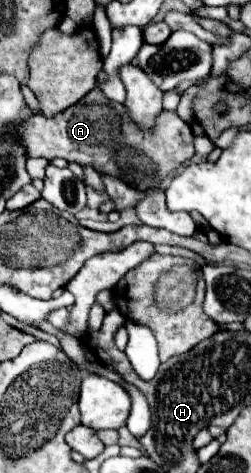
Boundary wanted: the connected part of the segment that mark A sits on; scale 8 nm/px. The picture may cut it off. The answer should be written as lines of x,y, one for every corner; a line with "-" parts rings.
91,90
55,118
43,118
41,114
31,116
25,124
17,126
17,134
27,148
29,158
65,158
67,162
77,162
81,166
87,164
103,174
113,174
139,190
157,188
165,176
193,156
193,132
175,112
163,110
155,130
141,132
137,126
131,126
123,104
107,102
99,90

